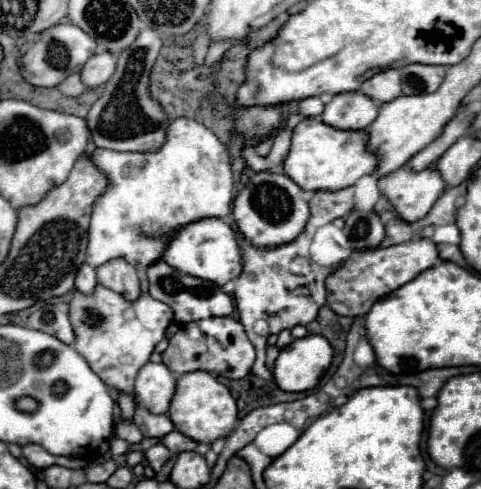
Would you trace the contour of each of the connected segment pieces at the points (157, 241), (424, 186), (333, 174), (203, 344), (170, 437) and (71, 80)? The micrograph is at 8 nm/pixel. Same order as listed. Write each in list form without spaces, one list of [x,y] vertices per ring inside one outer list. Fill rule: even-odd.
[[[189,118],[173,120],[171,128],[167,130],[167,142],[157,152],[115,152],[97,148],[91,154],[91,158],[99,166],[99,170],[109,178],[107,192],[99,196],[99,200],[95,200],[95,208],[91,214],[87,264],[93,268],[109,260],[123,258],[133,268],[137,268],[139,276],[145,276],[147,268],[161,260],[171,238],[179,228],[203,218],[225,218],[227,214],[231,214],[233,176],[229,152],[225,144],[221,144],[219,138],[209,128],[195,120]]]
[[[403,166],[379,178],[379,190],[387,196],[391,208],[403,222],[417,222],[425,218],[435,200],[443,194],[445,184],[437,170],[425,168],[415,174],[409,166]]]
[[[305,118],[293,128],[289,156],[283,168],[305,190],[339,190],[353,186],[359,178],[373,174],[379,156],[367,148],[367,130],[339,130],[319,118]]]
[[[227,316],[227,318],[207,318],[207,320],[183,324],[169,338],[169,346],[161,356],[163,356],[163,364],[175,374],[205,370],[215,376],[239,380],[251,372],[251,366],[255,362],[255,348],[243,324]]]
[[[173,430],[171,434],[167,434],[163,440],[161,440],[171,452],[185,452],[185,450],[197,450],[199,444],[187,436],[183,436],[181,432]]]
[[[79,74],[67,76],[67,80],[63,80],[63,84],[57,86],[57,90],[59,90],[63,96],[67,96],[67,98],[75,98],[75,96],[79,96],[79,94],[85,92],[83,82],[79,80]]]

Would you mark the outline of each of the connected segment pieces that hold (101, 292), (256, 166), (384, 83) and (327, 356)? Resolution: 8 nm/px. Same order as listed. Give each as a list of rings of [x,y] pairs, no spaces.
[[[97,286],[91,296],[73,292],[69,316],[75,330],[73,346],[87,360],[91,370],[109,386],[133,392],[135,376],[149,362],[155,344],[165,338],[173,320],[173,310],[167,304],[153,300],[147,292],[143,292],[139,300],[127,302],[117,292]]]
[[[243,148],[243,158],[245,158],[247,166],[249,166],[253,172],[263,172],[263,170],[269,168],[269,166],[267,166],[267,160],[255,154],[255,148]]]
[[[383,70],[373,74],[369,80],[361,84],[361,92],[379,104],[395,100],[397,96],[401,96],[399,70]]]
[[[307,334],[281,350],[275,362],[273,378],[285,392],[313,390],[331,362],[333,348],[329,340],[317,334]]]

